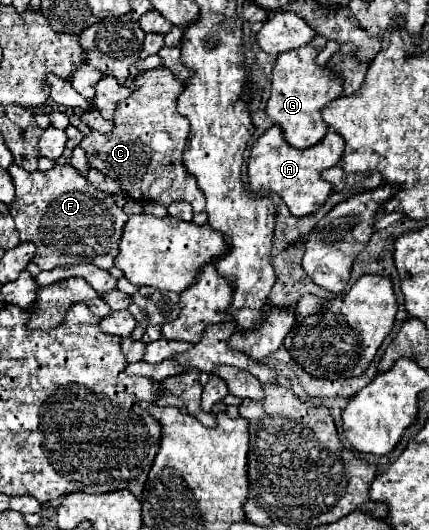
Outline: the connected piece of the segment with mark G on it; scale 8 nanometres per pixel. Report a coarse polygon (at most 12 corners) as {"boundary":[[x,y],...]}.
{"boundary":[[321,49],[281,53],[267,115],[297,149],[329,131],[325,103],[341,75],[317,65]]}

